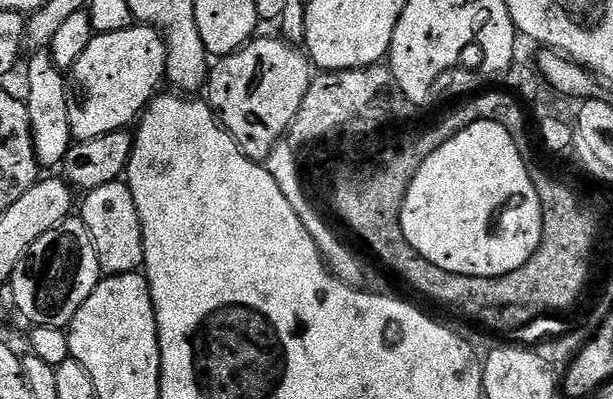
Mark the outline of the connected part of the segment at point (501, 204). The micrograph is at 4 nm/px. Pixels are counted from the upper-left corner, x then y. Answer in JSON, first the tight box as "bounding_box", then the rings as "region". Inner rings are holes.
{"bounding_box":[400,122,544,278],"region":[[[474,122],[452,140],[440,144],[412,176],[404,196],[400,224],[408,244],[436,268],[469,278],[499,278],[516,272],[540,248],[544,216],[542,201],[536,192],[535,175],[522,159],[523,147],[505,128],[495,122]]]}

